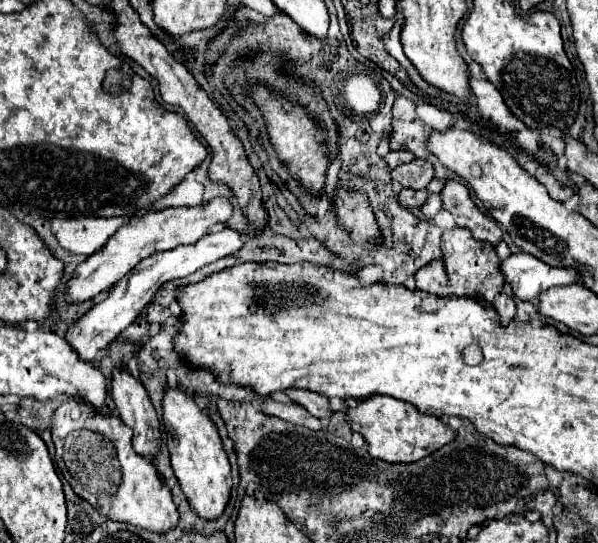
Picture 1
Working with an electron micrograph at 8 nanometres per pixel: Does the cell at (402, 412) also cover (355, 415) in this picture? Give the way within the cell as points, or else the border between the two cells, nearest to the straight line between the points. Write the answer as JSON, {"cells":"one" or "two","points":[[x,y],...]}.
{"cells":"one","points":[[396,415]]}

